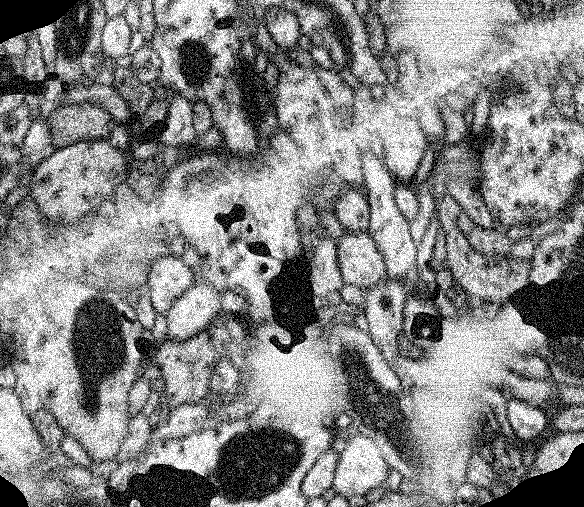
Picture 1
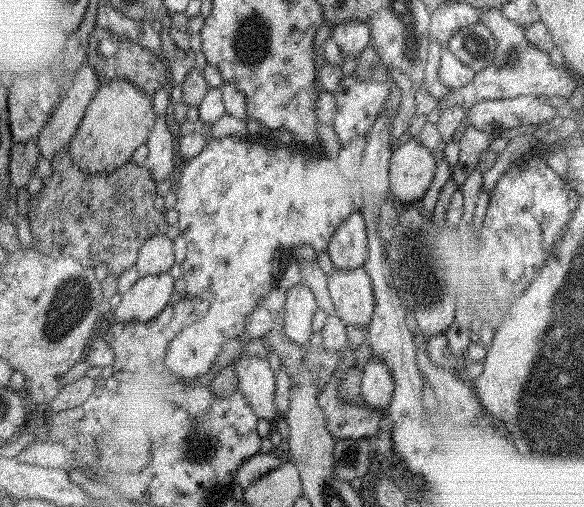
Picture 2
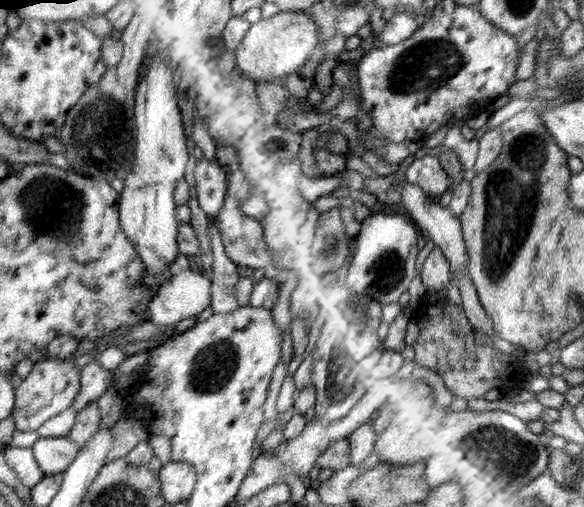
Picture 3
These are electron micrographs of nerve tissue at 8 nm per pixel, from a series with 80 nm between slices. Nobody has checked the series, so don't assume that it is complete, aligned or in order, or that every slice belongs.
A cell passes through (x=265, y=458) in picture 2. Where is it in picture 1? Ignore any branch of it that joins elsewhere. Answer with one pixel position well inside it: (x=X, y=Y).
(x=317, y=478)

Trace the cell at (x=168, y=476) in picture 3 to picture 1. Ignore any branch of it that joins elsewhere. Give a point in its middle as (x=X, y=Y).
(x=282, y=25)

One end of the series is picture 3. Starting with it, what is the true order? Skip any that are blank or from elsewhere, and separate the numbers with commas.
3, 1, 2

